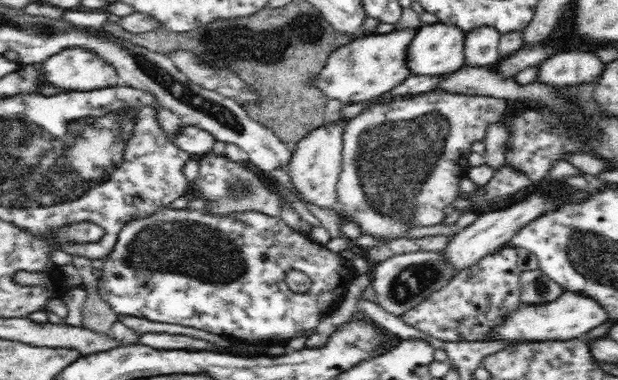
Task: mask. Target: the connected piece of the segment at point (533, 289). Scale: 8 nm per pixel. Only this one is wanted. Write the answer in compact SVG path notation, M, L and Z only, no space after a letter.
M540 269L521 272L520 300L522 305L536 306L559 299L566 289L555 283Z

